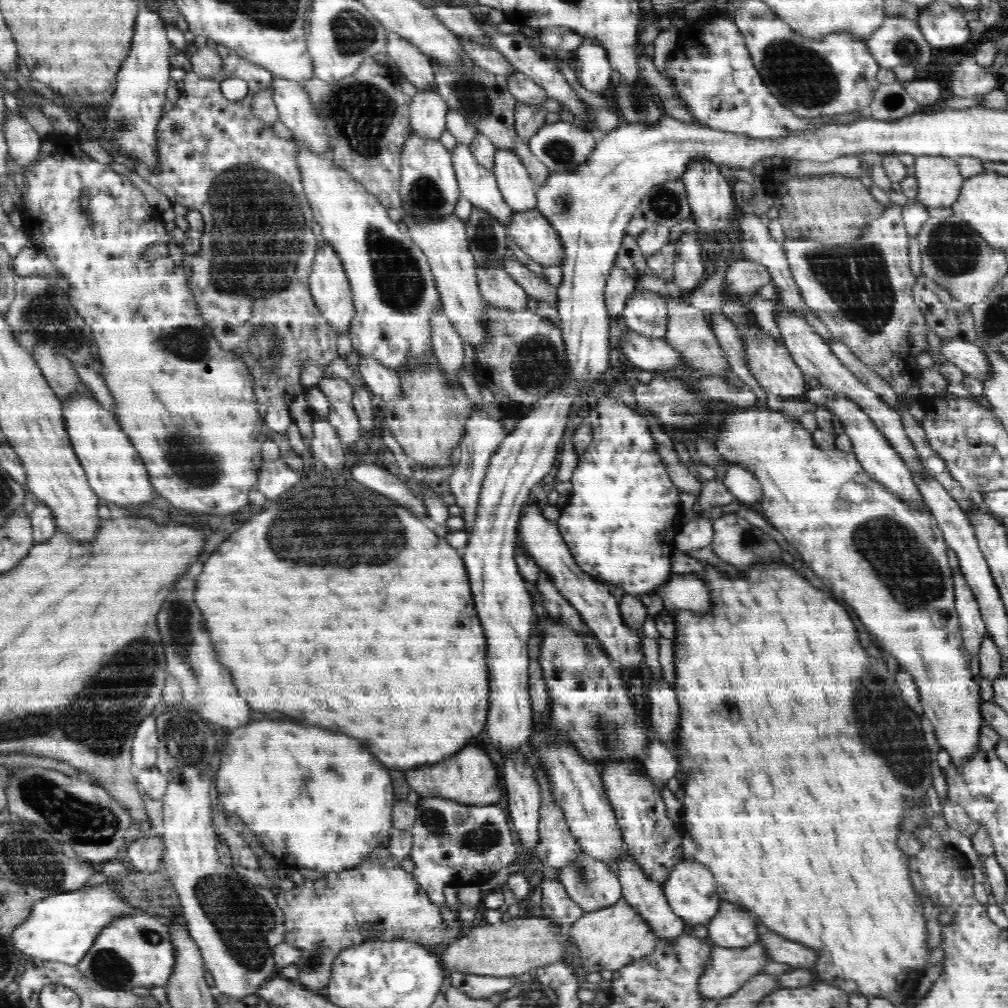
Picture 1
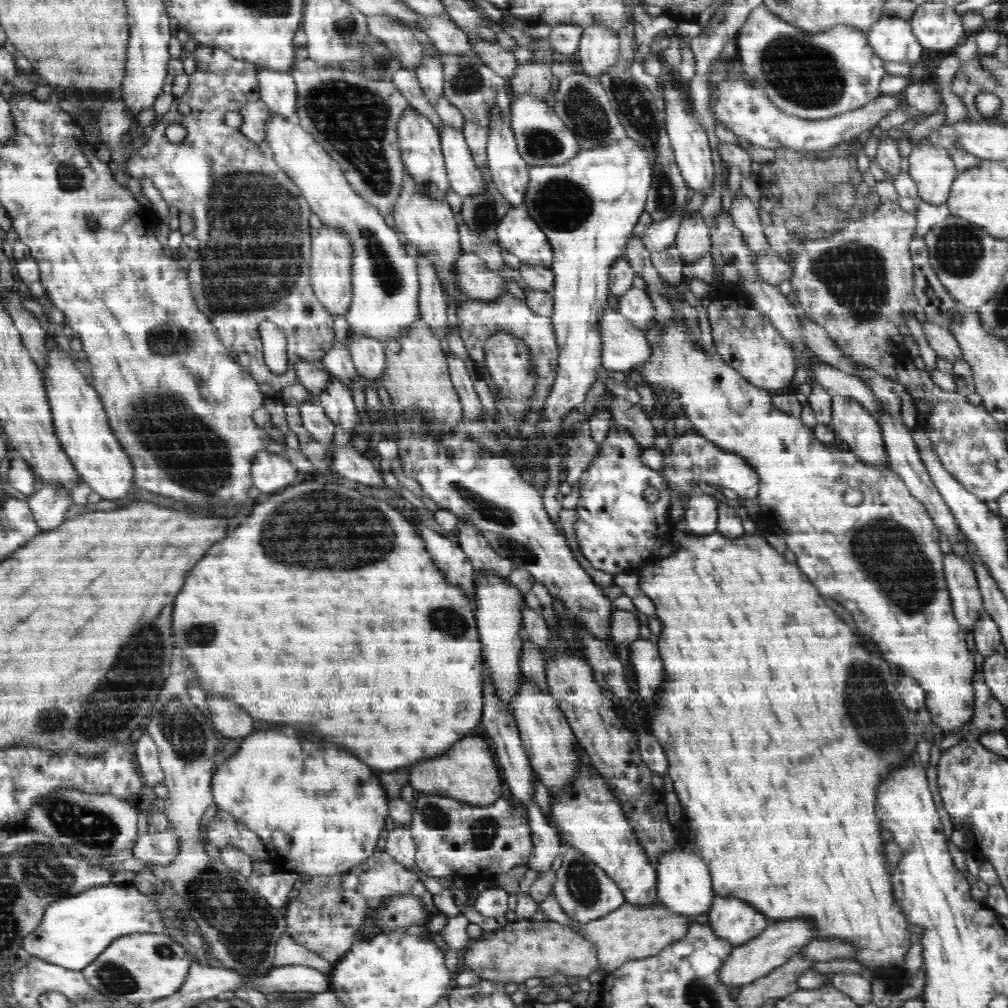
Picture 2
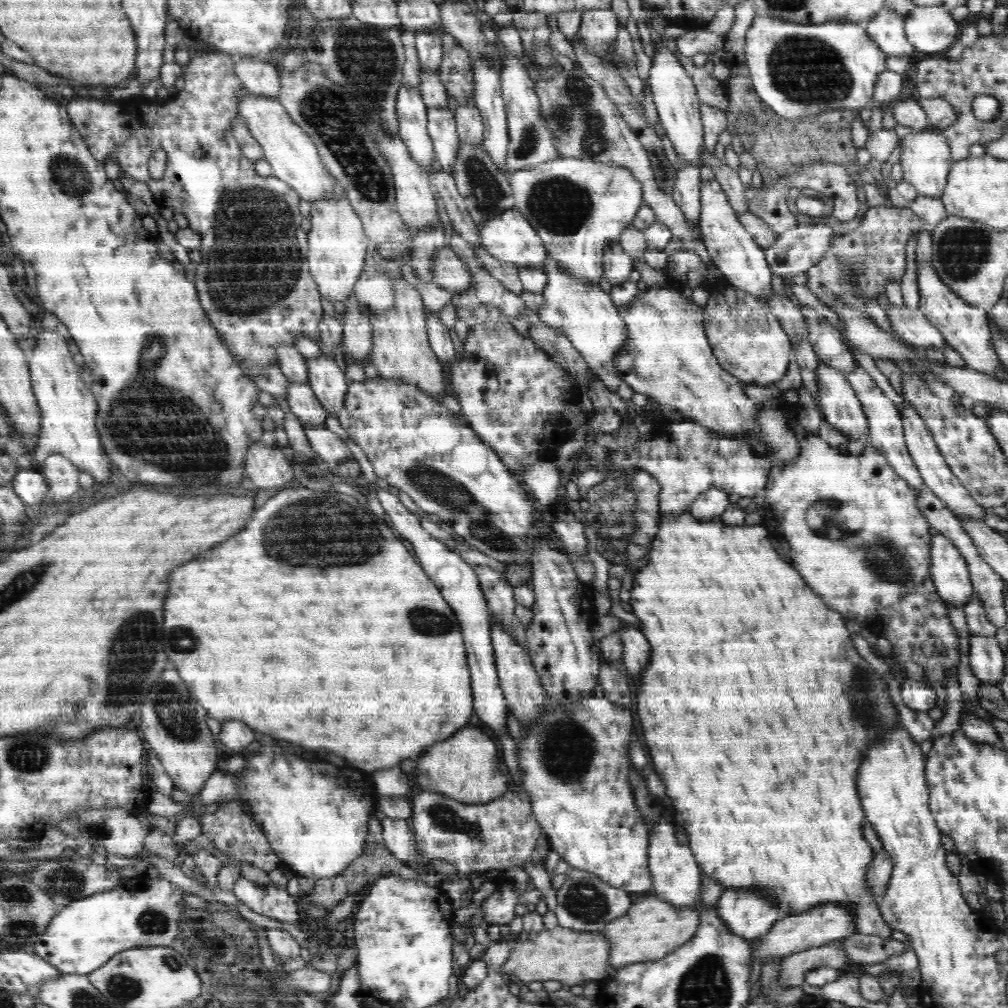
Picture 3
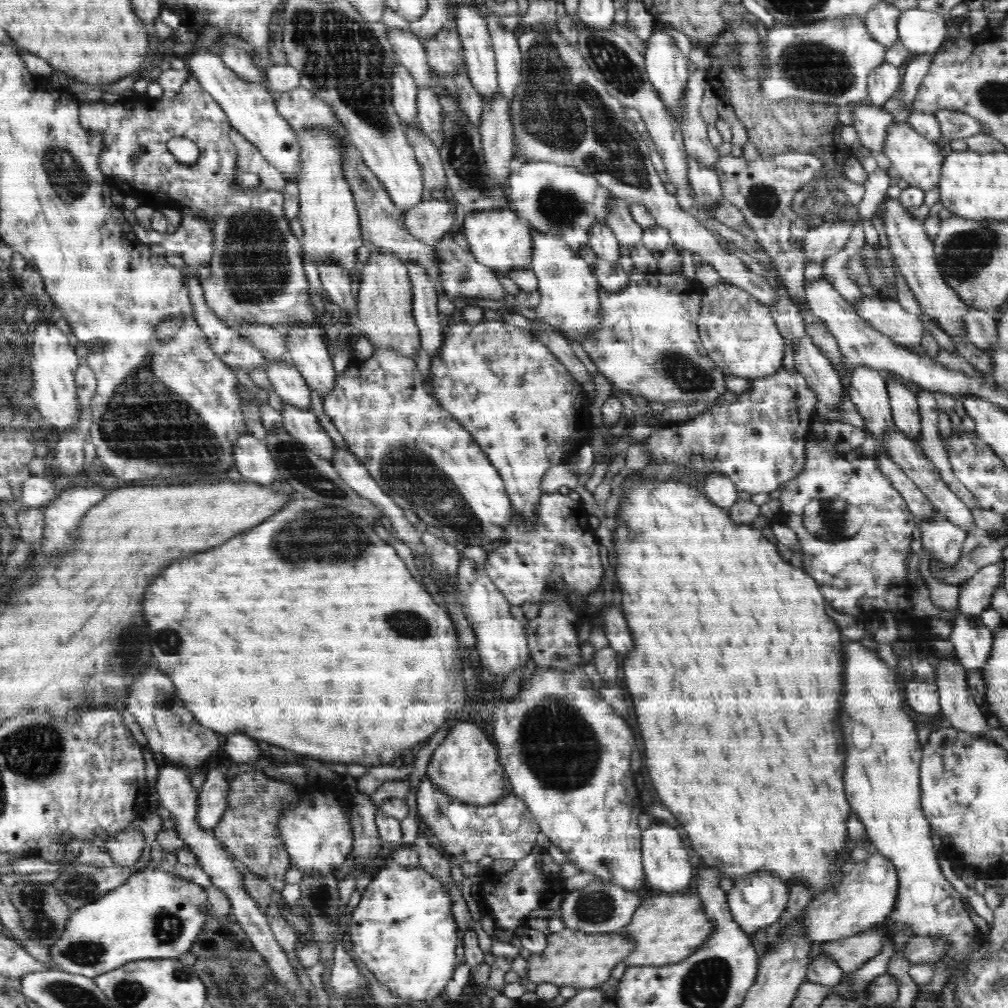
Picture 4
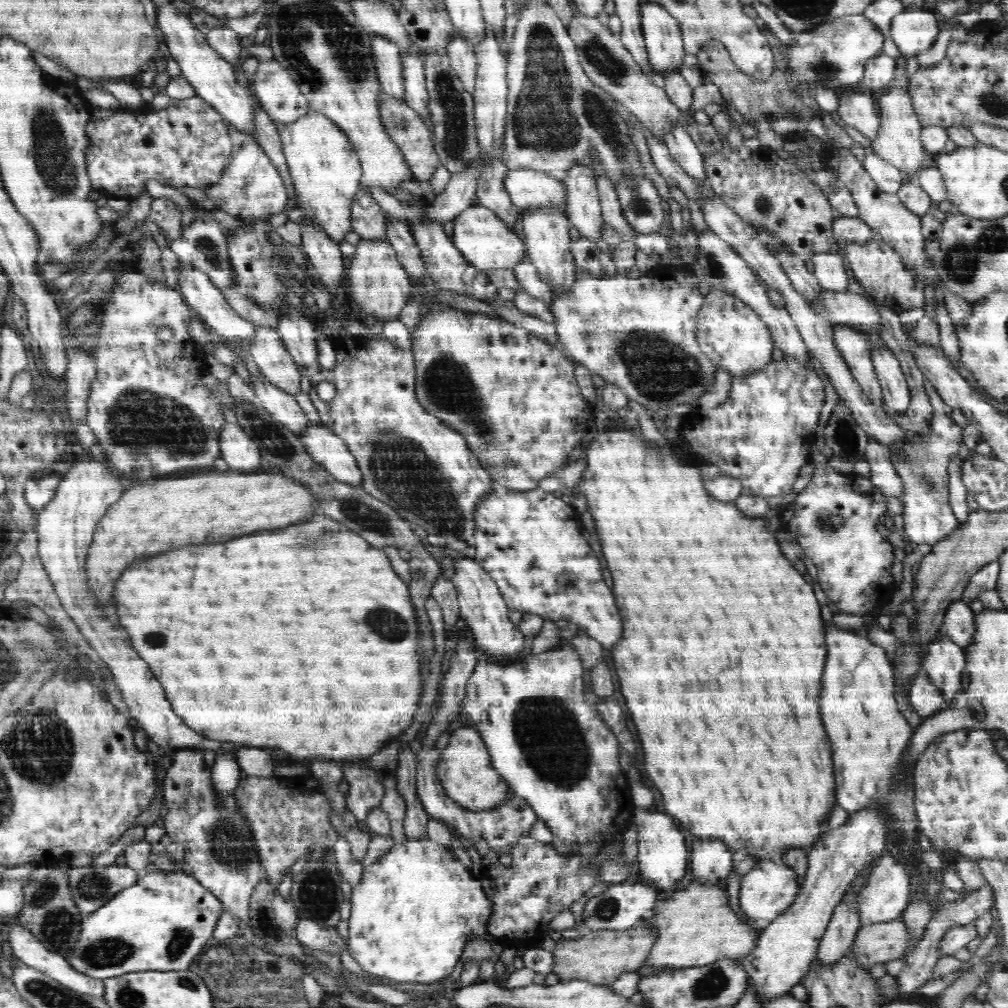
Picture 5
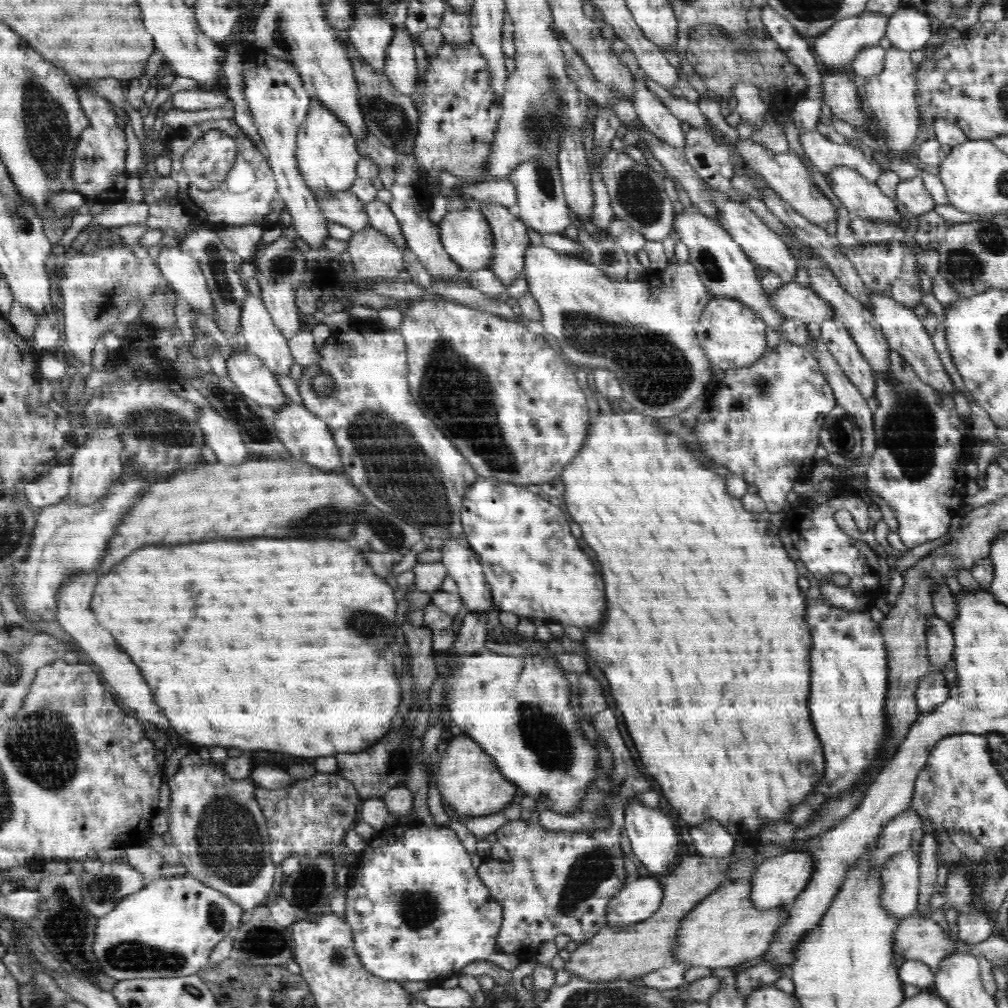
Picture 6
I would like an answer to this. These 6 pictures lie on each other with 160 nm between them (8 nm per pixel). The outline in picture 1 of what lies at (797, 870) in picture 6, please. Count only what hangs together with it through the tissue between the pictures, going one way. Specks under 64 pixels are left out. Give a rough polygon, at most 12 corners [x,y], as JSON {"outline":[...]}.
{"outline":[[722,902],[707,929],[716,947],[758,941],[758,919]]}

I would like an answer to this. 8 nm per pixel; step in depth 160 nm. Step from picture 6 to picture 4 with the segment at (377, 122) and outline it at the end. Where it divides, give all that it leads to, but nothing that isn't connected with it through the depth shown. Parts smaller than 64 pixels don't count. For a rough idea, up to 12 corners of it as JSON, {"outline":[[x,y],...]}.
{"outline":[[404,126],[424,187],[450,188],[439,150],[418,127]]}

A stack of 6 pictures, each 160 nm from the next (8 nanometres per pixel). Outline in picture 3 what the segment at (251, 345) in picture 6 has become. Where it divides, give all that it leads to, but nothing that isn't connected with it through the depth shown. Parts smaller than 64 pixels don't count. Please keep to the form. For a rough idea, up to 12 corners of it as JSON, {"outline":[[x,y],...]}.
{"outline":[[289,382],[288,404],[303,426],[325,426],[308,383]]}

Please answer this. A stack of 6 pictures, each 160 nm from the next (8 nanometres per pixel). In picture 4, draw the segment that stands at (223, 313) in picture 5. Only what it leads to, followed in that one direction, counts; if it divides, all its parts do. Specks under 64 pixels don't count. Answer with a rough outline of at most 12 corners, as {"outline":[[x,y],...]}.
{"outline":[[240,323],[239,333],[267,359],[289,362],[286,336]]}

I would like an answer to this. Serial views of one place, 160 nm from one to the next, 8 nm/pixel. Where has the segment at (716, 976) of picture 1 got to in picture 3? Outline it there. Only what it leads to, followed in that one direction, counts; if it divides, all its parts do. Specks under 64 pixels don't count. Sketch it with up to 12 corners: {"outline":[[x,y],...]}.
{"outline":[[824,903],[777,920],[752,958],[786,958],[856,933],[848,907]]}

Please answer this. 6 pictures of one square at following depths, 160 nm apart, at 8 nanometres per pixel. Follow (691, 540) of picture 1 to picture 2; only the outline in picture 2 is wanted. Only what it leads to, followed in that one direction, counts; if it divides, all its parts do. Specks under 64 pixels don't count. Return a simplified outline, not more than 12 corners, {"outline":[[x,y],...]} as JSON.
{"outline":[[699,492],[687,502],[694,536],[717,531],[718,497]]}

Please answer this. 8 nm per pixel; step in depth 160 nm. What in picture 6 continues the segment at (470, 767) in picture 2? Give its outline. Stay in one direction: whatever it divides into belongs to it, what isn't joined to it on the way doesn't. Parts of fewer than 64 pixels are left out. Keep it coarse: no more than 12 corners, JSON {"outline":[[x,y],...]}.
{"outline":[[465,734],[436,768],[460,818],[508,812],[516,785]]}

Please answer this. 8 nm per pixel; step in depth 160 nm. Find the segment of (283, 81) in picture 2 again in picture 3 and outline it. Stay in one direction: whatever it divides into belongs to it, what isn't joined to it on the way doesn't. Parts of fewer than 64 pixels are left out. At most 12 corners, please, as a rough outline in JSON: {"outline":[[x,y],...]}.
{"outline":[[236,58],[247,91],[276,100],[282,94],[278,66]]}

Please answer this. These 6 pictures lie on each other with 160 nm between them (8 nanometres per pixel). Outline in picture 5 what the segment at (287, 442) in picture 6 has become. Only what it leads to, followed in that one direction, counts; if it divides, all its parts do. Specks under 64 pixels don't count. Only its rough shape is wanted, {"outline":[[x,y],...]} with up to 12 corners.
{"outline":[[310,422],[298,437],[336,480],[362,487],[355,456],[336,433]]}

